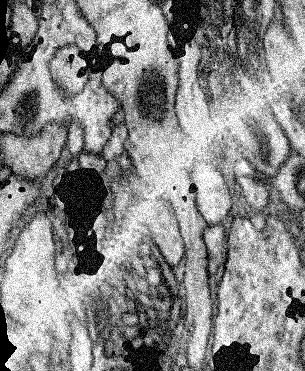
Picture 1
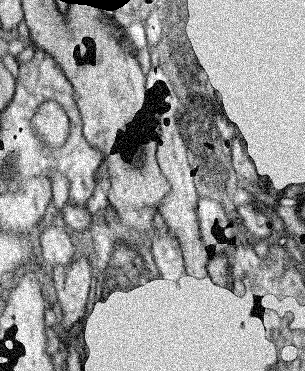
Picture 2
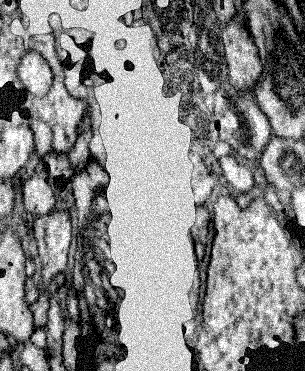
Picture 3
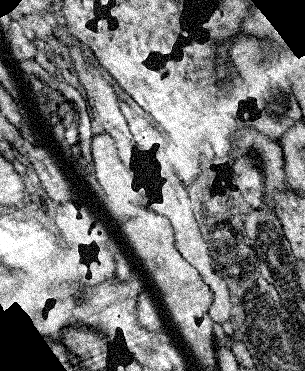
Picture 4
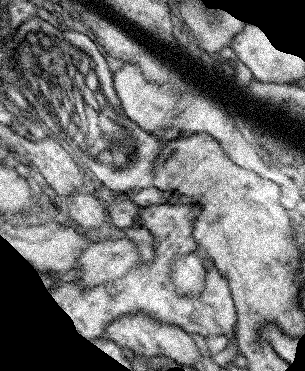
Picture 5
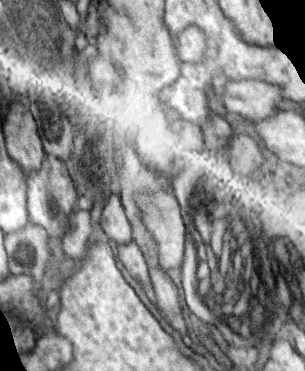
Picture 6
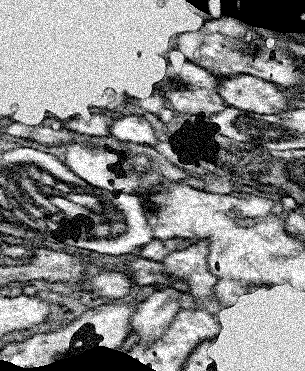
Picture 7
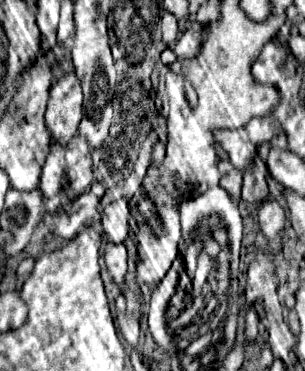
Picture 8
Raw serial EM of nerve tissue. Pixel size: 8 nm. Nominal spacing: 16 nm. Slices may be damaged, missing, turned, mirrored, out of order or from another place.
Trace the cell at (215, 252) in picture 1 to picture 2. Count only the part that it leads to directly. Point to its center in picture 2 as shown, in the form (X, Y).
(217, 267)

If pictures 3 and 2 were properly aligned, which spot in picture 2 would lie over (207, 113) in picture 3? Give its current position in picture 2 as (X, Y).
(225, 160)

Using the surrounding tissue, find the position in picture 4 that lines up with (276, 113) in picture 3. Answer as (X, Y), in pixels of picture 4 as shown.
(295, 156)

